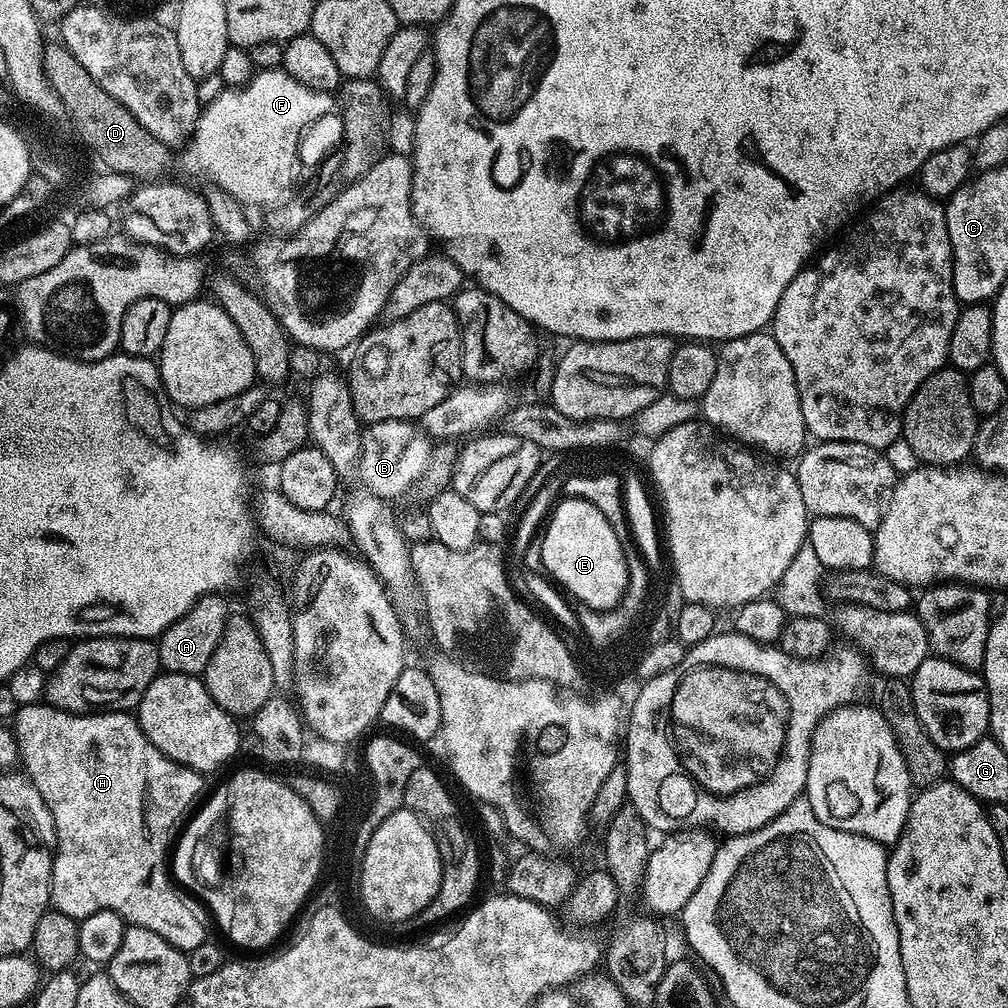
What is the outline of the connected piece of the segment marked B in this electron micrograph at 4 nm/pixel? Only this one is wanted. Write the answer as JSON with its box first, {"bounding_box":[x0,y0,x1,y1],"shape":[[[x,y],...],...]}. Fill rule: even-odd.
{"bounding_box":[357,419,432,500],"shape":[[[386,419],[369,423],[362,430],[362,450],[357,477],[369,495],[394,500],[400,497],[414,481],[423,477],[431,460],[432,444],[428,436],[411,421]]]}

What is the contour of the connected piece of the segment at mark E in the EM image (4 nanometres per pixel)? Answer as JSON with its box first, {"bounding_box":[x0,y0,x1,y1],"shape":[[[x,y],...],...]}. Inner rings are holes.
{"bounding_box":[540,499,628,612],"shape":[[[561,499],[555,505],[554,514],[547,517],[543,534],[544,541],[540,544],[540,560],[544,564],[548,564],[547,575],[552,577],[573,601],[587,604],[599,612],[605,612],[619,603],[628,584],[626,558],[622,554],[622,546],[610,526],[610,522],[606,522],[606,518],[602,518],[601,512],[595,506],[590,506],[590,502],[585,500]]]}

